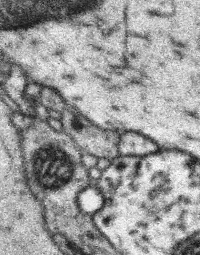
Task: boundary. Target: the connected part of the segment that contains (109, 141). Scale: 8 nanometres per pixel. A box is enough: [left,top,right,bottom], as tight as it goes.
[60,108,121,160]

